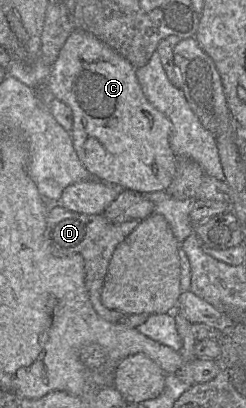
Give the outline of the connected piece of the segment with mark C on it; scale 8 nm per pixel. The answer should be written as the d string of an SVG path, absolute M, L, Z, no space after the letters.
M74 29L52 65L47 89L51 97L72 110L73 127L70 134L73 146L94 179L139 194L166 190L176 169L176 155L170 147L172 123L146 99L137 80L136 69L128 60L93 34Z

